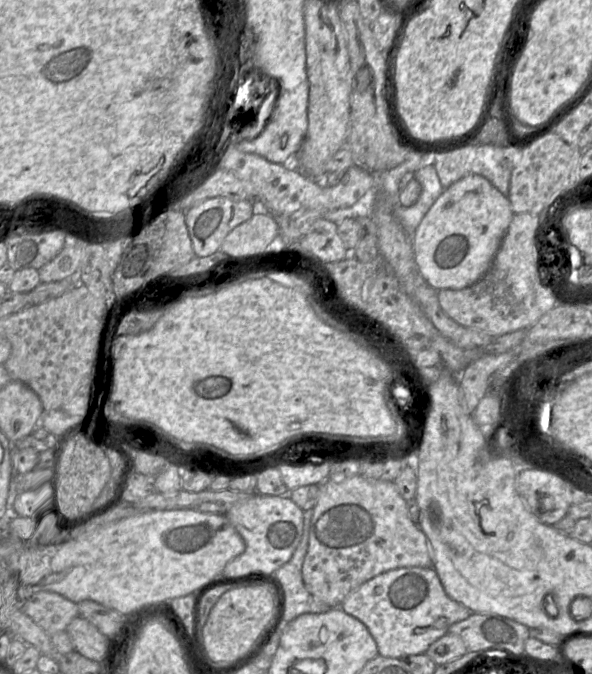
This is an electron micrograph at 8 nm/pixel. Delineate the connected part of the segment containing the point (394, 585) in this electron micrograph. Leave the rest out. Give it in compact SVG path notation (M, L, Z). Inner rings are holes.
M403 567L378 574L347 595L339 607L367 627L379 655L391 658L424 654L452 624L476 613L447 595L433 567Z

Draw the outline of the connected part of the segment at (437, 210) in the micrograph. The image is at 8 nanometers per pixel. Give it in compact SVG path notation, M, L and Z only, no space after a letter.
M469 174L454 182L443 190L412 235L417 273L436 290L459 290L473 285L490 270L492 260L500 247L513 215L508 196L502 194L485 177L479 174Z

